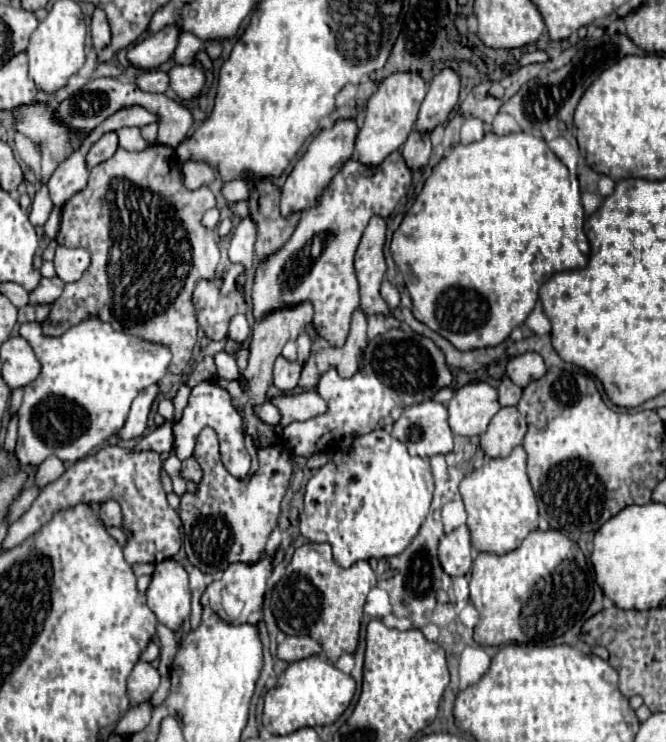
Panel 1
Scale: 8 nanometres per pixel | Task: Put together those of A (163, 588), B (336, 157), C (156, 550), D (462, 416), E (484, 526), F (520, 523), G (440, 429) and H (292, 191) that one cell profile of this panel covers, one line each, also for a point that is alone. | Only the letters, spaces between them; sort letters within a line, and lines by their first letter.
A
B H
C
D
E F
G

